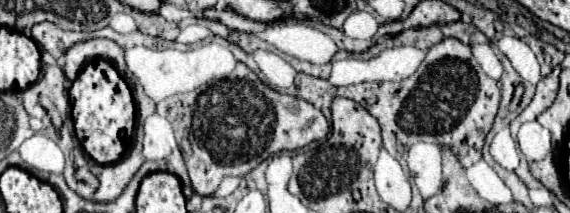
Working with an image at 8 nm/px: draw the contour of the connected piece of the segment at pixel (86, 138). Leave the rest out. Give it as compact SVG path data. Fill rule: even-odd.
M106 59L90 61L70 87L70 103L74 131L86 153L104 165L118 161L126 151L126 141L134 133L136 107L130 87L114 69L114 65Z

